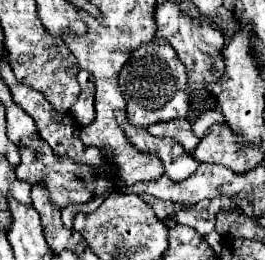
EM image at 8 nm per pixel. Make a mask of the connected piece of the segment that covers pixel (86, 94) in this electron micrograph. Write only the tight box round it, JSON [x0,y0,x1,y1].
[69,70,95,126]

